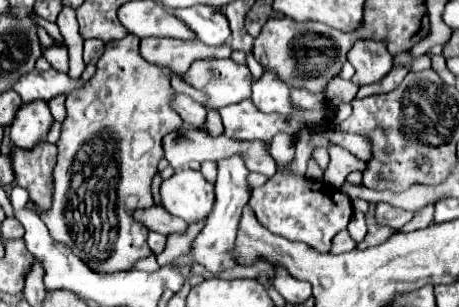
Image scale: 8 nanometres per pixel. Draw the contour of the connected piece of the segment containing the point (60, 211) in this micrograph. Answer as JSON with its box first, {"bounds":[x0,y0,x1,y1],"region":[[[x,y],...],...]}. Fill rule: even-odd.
{"bounds":[39,34,183,272],"region":[[[127,34],[117,42],[105,44],[105,52],[97,62],[97,70],[85,82],[85,88],[79,88],[67,96],[67,118],[61,128],[61,138],[57,140],[59,154],[53,172],[53,204],[49,212],[39,212],[39,216],[45,220],[51,236],[69,246],[95,272],[127,272],[137,260],[153,254],[147,246],[149,228],[135,220],[133,212],[151,208],[155,204],[149,186],[151,178],[157,174],[157,164],[163,158],[161,140],[167,132],[175,132],[183,124],[179,114],[169,106],[173,94],[175,90],[169,84],[169,76],[159,66],[141,60],[139,38]],[[103,144],[115,146],[115,158],[101,156]],[[97,176],[103,180],[103,192],[91,192],[91,188],[97,184]]]}

